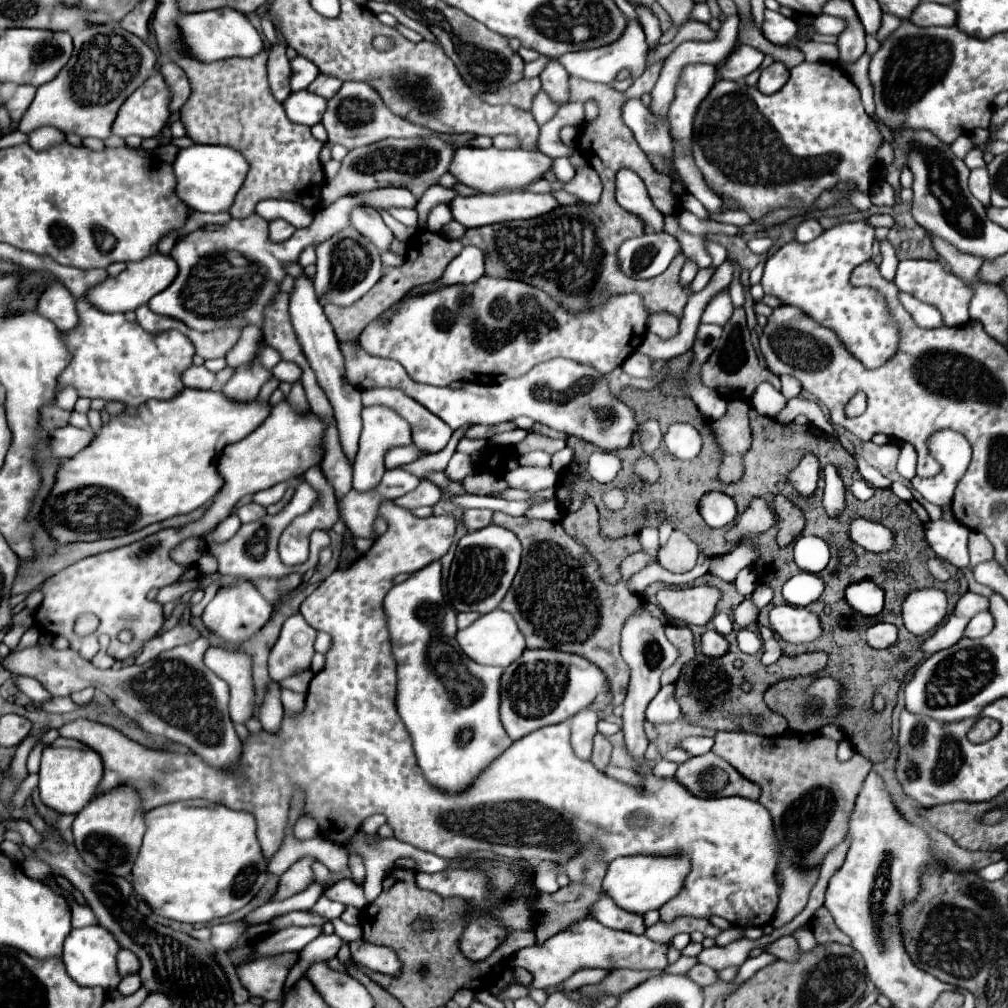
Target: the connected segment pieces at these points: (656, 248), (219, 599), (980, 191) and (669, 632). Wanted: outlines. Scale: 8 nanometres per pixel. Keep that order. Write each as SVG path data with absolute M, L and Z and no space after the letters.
M647 232L641 238L631 238L621 244L619 266L631 278L653 278L653 276L663 274L677 254L681 254L681 244L675 236L667 232Z
M237 580L229 586L219 588L215 598L207 604L203 612L203 622L209 630L213 630L217 636L221 636L227 642L241 642L253 638L271 618L271 604L259 594L259 590L247 582L247 580Z
M975 168L975 170L971 170L969 188L971 188L971 192L973 192L981 202L989 204L991 184L989 184L989 172L987 172L985 168Z
M667 626L667 628L665 628L665 635L670 642L676 643L676 647L678 647L680 652L680 658L677 659L675 663L680 660L680 664L686 664L695 657L694 634L687 626L681 626L681 628L679 628L679 626Z

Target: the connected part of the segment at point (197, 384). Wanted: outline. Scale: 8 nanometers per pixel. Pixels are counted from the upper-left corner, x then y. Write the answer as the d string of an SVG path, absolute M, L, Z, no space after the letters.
M191 366L183 374L183 384L187 388L199 388L199 390L211 390L215 384L215 374L209 372L205 366Z

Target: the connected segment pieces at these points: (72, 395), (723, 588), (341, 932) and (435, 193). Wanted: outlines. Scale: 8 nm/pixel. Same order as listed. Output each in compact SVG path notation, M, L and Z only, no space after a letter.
M67 386L57 395L55 402L60 408L73 411L78 398L76 390L71 386Z
M705 574L705 576L697 578L693 584L699 584L699 586L701 586L701 584L713 586L713 588L717 588L717 590L721 592L721 598L719 598L719 602L717 602L717 612L719 612L719 610L727 610L727 614L733 614L733 608L743 602L743 596L737 594L735 584L725 582L725 580L719 580L717 576Z
M335 918L335 920L331 920L331 922L333 922L333 926L335 926L335 934L341 936L343 940L353 942L353 940L359 940L359 938L361 938L361 928L359 928L359 926L345 924L341 918Z
M431 186L431 188L427 188L427 192L423 194L423 198L419 200L419 204L417 204L417 214L419 214L419 222L427 222L427 214L429 214L429 210L433 208L433 206L437 206L437 204L441 204L441 202L449 202L451 198L455 196L455 192L453 190L447 190L447 188L443 188L443 186Z

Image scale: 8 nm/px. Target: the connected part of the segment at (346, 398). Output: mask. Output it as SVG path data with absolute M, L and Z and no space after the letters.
M305 274L295 278L293 290L289 292L289 316L291 316L291 324L297 334L297 340L301 344L301 350L303 350L309 366L313 368L313 372L319 380L319 386L325 390L327 398L331 400L341 444L343 444L347 456L353 460L355 452L357 452L359 434L361 434L361 410L363 410L361 392L351 388L343 378L343 354L339 352L339 340L335 338L331 324L325 320L323 306L317 304L317 300L315 300L311 278L307 278Z

